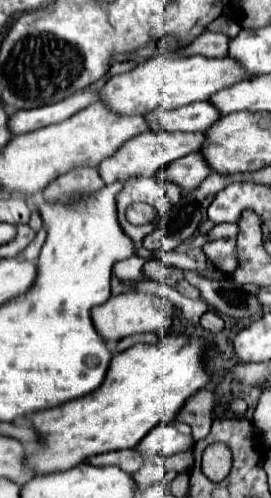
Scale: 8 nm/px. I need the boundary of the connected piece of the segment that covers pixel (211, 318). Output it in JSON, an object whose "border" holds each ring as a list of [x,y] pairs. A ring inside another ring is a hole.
{"border":[[[207,310],[203,316],[201,316],[201,322],[199,322],[205,330],[209,330],[209,332],[219,332],[219,330],[223,330],[223,318],[215,312],[215,310]]]}

